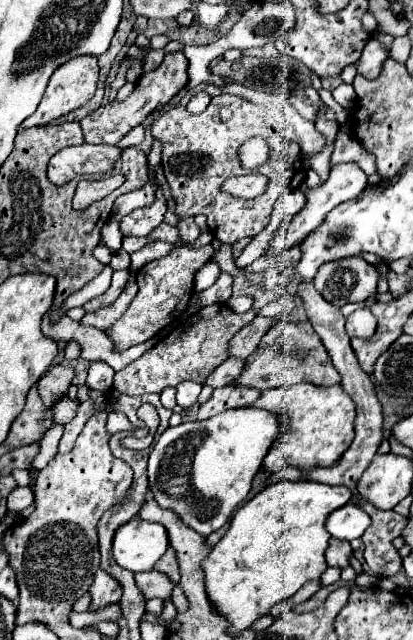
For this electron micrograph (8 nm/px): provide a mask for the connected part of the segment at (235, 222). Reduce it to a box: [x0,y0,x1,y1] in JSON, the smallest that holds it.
[152,95,306,245]

